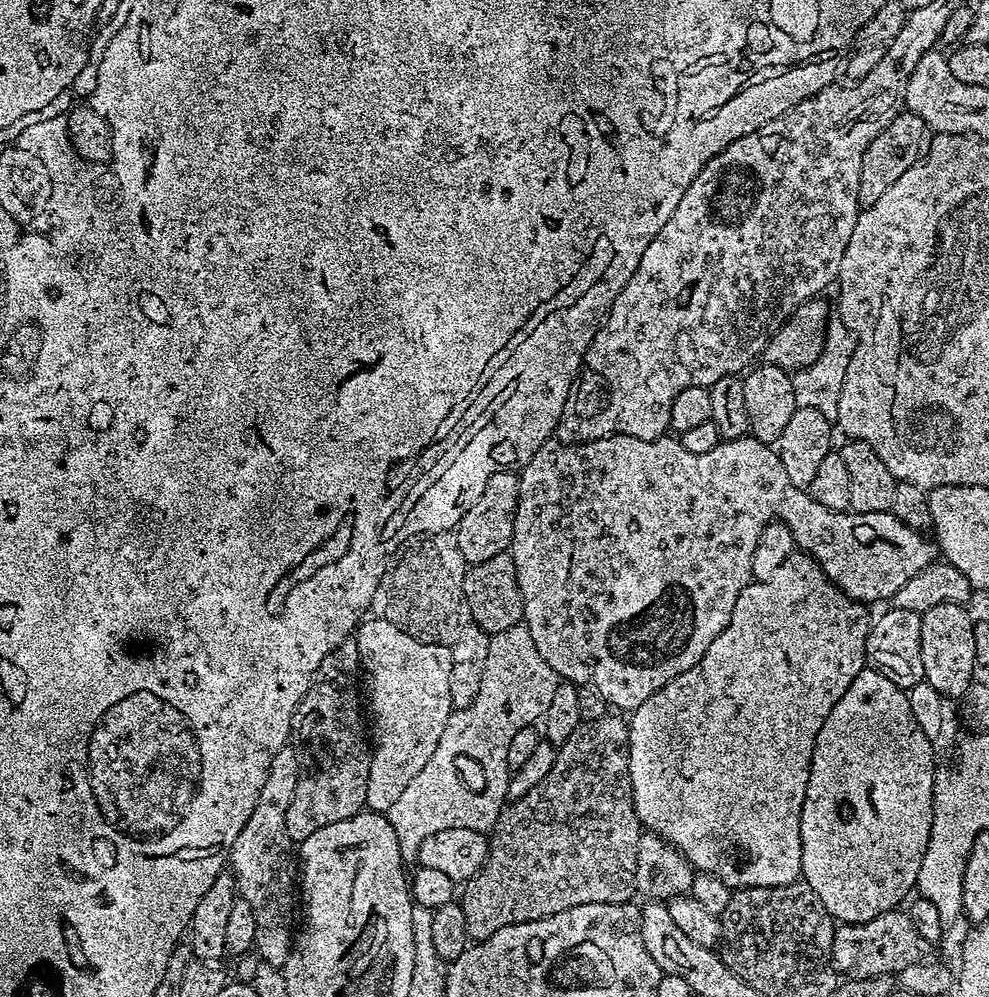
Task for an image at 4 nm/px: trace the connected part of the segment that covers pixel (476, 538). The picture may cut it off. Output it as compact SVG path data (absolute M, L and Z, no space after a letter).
M515 471L495 472L486 482L486 490L482 490L478 502L474 502L474 506L466 510L466 514L454 529L458 550L462 550L465 565L486 562L486 558L494 558L494 554L502 554L511 549L519 493L520 478Z

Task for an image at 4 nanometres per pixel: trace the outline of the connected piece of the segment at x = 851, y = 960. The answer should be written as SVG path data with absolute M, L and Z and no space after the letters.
M893 910L878 914L865 924L840 924L832 943L832 961L837 971L853 980L876 977L878 974L897 975L915 962L933 959L933 945L920 938L909 913Z

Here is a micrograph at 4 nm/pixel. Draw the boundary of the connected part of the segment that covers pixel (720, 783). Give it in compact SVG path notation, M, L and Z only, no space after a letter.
M797 550L792 553L790 558L786 558L786 562L782 562L782 566L778 566L778 570L774 574L770 574L770 578L753 580L752 583L744 587L742 594L738 594L738 602L734 602L734 614L731 622L726 626L726 630L722 630L722 634L718 634L718 638L714 638L714 642L710 642L710 650L706 650L706 654L699 662L694 666L690 666L690 670L686 670L686 674L678 674L678 678L666 682L666 686L662 686L662 690L650 694L650 698L646 698L646 702L642 702L642 706L631 709L630 719L628 720L628 745L630 746L630 782L632 783L632 797L636 807L636 816L647 831L654 833L655 836L660 836L666 843L672 844L678 849L691 862L696 872L708 872L712 876L717 876L728 888L733 890L777 888L778 886L795 884L801 879L802 838L800 837L800 815L802 814L802 802L806 798L806 782L810 782L810 766L814 758L814 746L818 738L818 730L822 730L822 722L826 722L826 718L830 718L830 710L834 710L834 706L838 706L838 698L842 698L842 694L846 694L846 690L850 690L850 682L854 682L854 678L858 678L858 674L866 667L866 638L870 627L868 612L869 609L861 604L859 600L851 600L845 592L838 590L838 586L834 586L830 582L830 578L820 569L813 556L807 556L805 552Z

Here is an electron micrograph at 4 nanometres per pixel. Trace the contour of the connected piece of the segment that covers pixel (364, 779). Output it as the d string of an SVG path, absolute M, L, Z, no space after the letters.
M349 638L322 658L322 666L318 666L294 714L292 736L300 763L300 781L298 790L294 790L294 802L290 802L290 810L286 810L286 834L290 834L293 842L310 838L310 834L314 834L314 830L322 830L322 826L334 826L334 822L342 822L365 811L372 749L366 735L365 717L364 720L360 717L360 704L362 708L360 651L355 639Z

